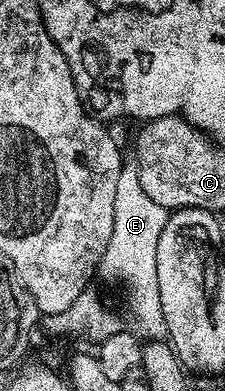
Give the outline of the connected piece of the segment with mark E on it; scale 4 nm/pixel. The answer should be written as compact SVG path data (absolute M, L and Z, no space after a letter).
M131 159L124 160L117 179L117 196L113 198L113 239L109 239L101 269L127 284L127 297L135 316L134 328L147 339L162 338L167 332L165 315L161 315L161 290L157 288L157 239L165 231L168 216L169 210L145 195L139 182L138 164Z

